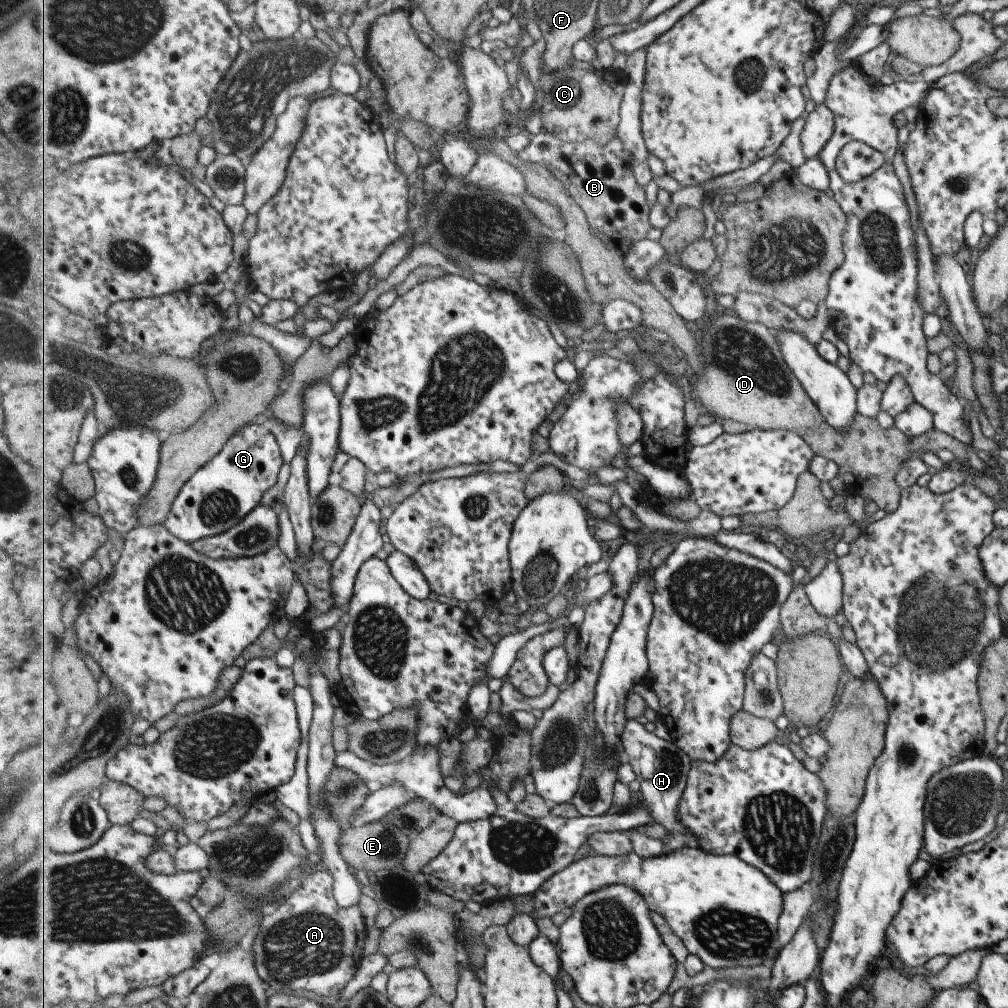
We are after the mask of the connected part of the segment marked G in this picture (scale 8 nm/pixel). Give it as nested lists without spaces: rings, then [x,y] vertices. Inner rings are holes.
[[[267,423],[247,424],[185,484],[164,525],[173,536],[190,545],[197,540],[227,532],[237,526],[247,514],[251,514],[255,506],[259,506],[263,494],[269,488],[277,486],[283,464],[281,446],[270,426]]]

